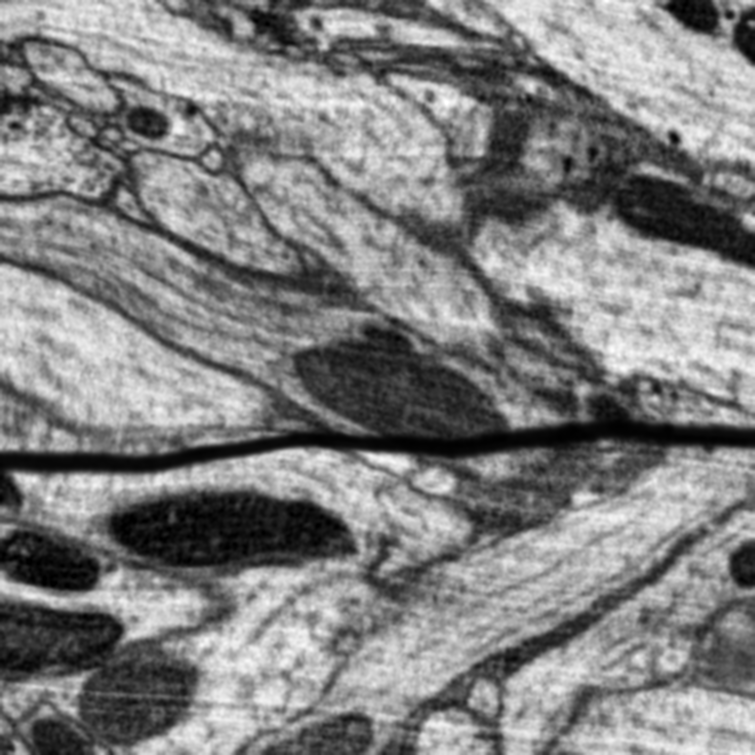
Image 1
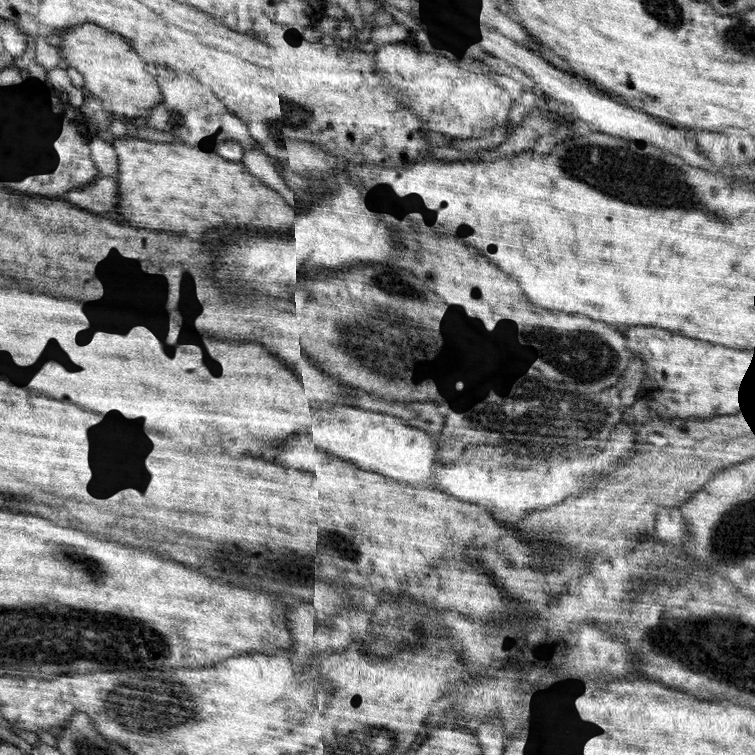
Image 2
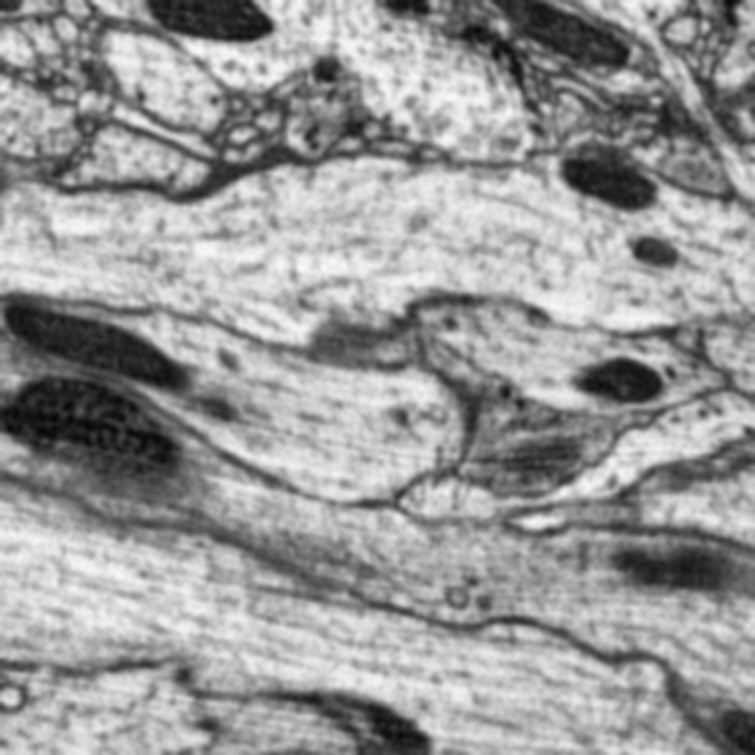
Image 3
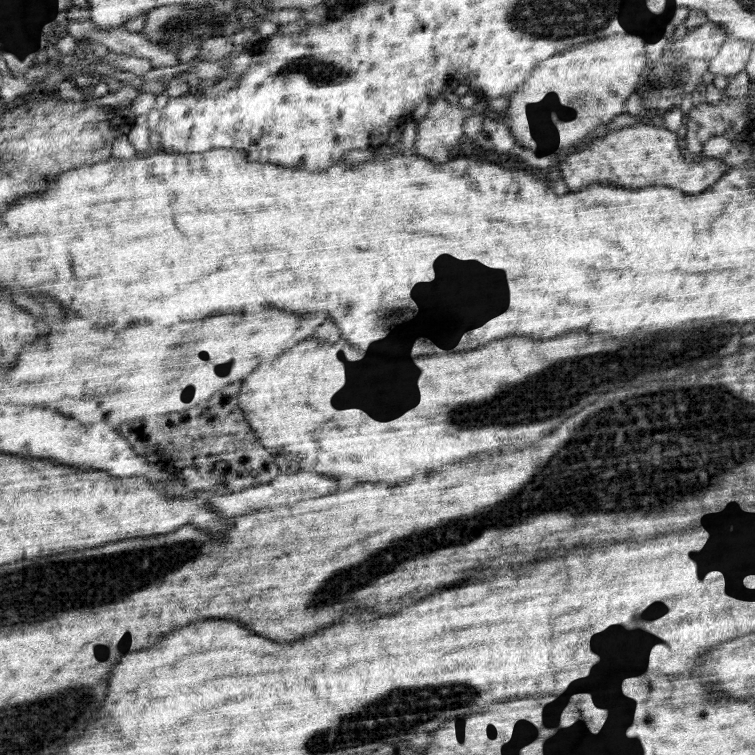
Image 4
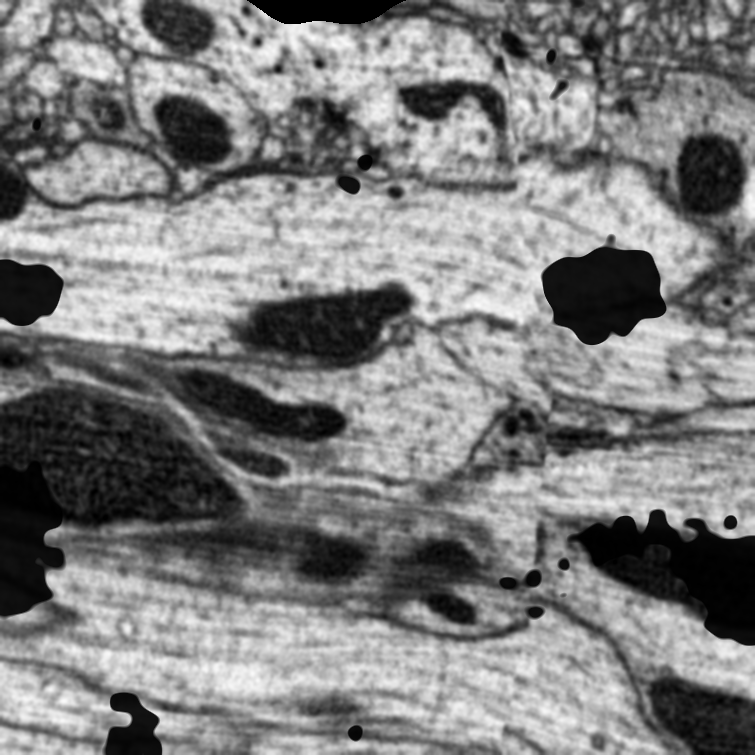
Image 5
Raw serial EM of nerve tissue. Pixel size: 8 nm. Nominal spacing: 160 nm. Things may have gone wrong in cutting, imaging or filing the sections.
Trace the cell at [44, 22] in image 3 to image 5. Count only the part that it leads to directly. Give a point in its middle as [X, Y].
[86, 59]

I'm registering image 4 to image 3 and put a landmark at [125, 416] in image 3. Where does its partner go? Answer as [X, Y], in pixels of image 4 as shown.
[625, 420]

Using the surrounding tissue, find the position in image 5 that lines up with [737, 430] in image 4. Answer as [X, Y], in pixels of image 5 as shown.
[20, 429]

